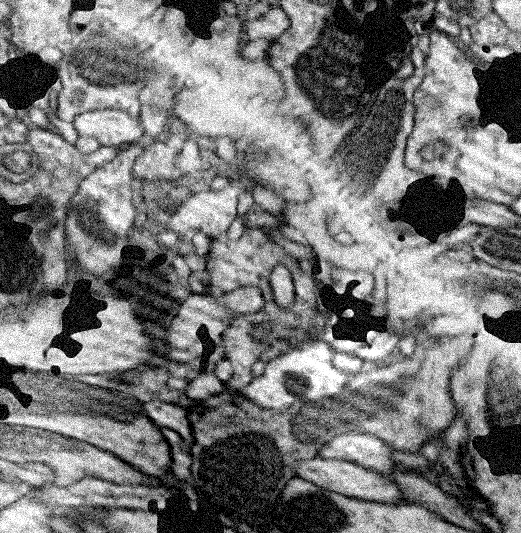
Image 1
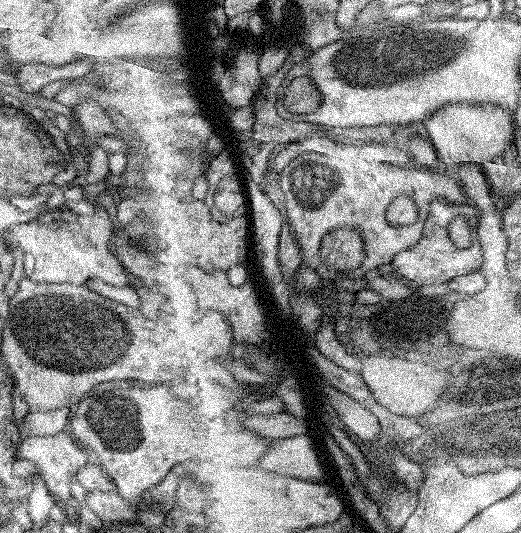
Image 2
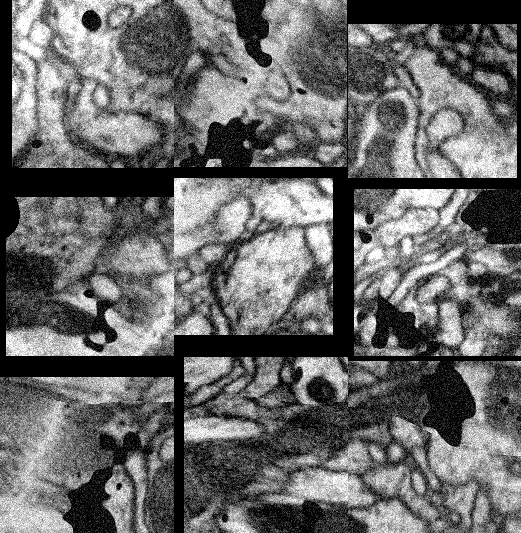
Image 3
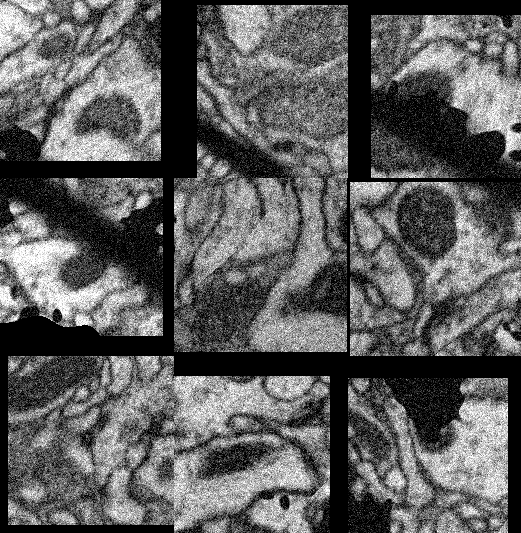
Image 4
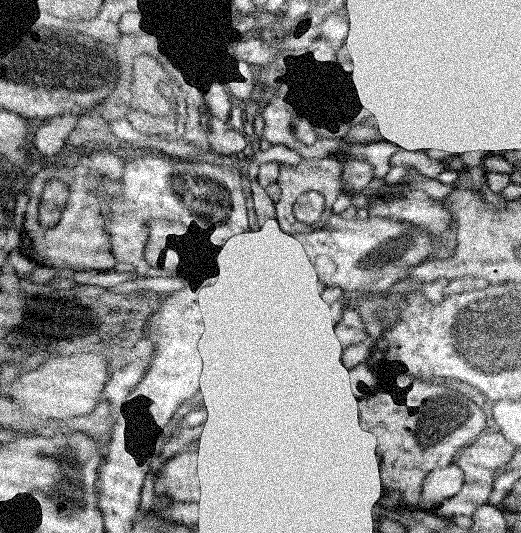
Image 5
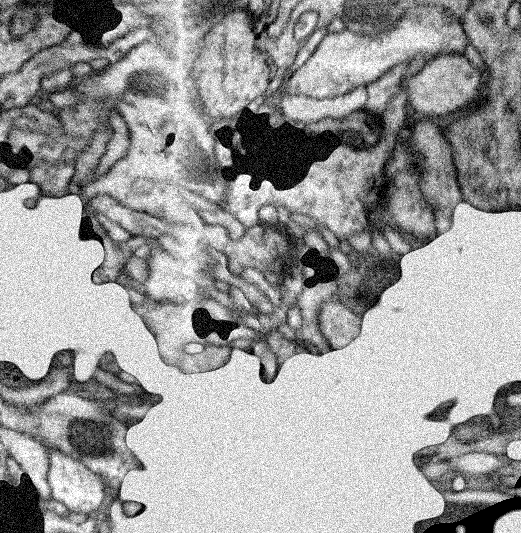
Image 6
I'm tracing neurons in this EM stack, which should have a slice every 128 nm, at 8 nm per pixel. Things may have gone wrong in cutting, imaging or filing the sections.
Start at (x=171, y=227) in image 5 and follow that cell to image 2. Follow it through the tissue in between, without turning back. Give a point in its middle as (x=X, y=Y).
(x=343, y=250)

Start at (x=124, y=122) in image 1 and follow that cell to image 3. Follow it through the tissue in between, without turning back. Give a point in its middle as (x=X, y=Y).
(x=125, y=134)

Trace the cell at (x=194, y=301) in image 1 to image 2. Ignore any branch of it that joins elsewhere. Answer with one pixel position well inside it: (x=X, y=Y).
(x=409, y=389)

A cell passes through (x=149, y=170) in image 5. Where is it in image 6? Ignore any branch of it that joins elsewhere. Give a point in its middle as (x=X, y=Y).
(x=332, y=183)

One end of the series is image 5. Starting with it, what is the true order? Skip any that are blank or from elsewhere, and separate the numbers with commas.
5, 2, 4, 6, 3, 1

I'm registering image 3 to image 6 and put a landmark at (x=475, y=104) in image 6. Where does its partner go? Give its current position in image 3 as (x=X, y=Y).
(x=59, y=147)

